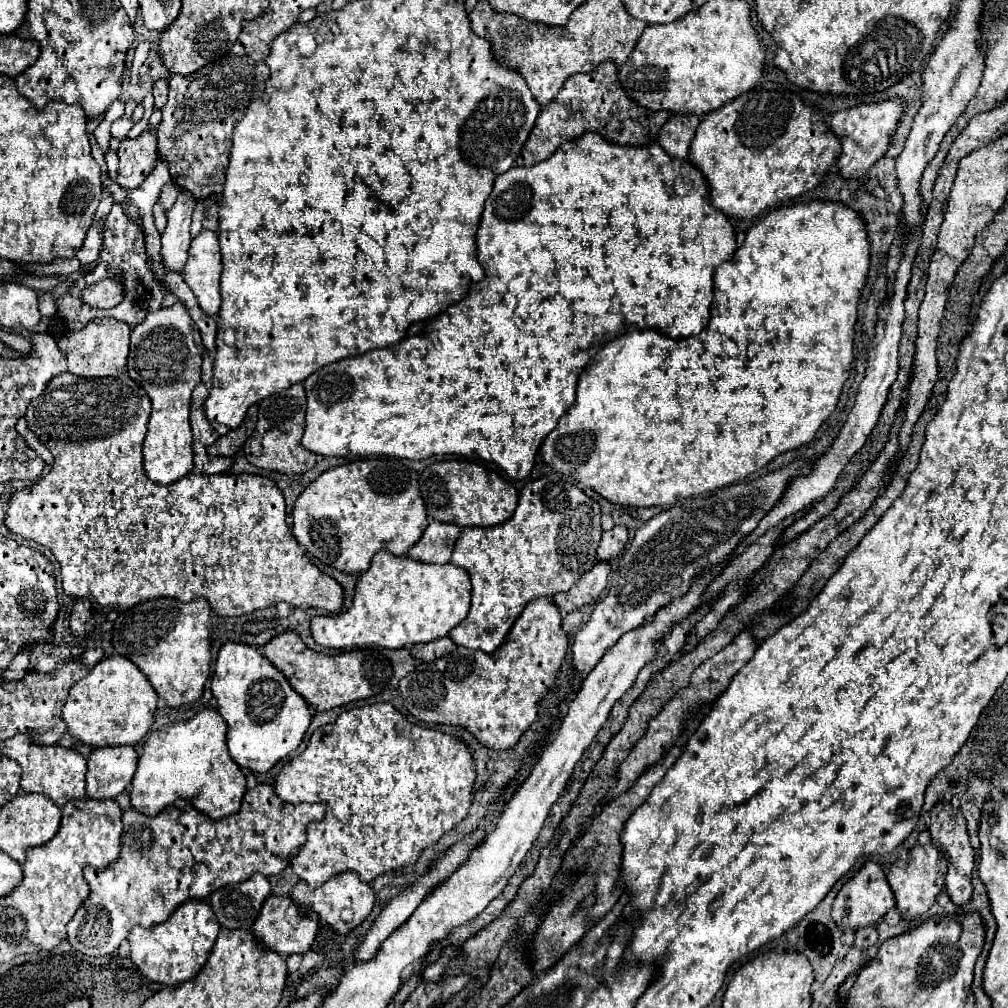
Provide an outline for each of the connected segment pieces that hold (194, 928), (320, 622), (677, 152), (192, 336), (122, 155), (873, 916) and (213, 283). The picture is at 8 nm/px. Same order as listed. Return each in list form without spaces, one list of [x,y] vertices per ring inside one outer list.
[[[187,900],[181,904],[165,922],[151,928],[133,928],[129,934],[131,960],[141,970],[141,974],[157,984],[175,986],[195,978],[205,966],[207,956],[217,940],[221,926],[213,916],[213,910],[205,900]]]
[[[377,552],[371,566],[357,580],[353,604],[343,614],[315,616],[311,636],[323,648],[353,650],[361,646],[411,648],[447,636],[469,612],[471,580],[467,572],[453,564],[423,564],[409,556]]]
[[[671,114],[667,124],[661,128],[657,144],[673,158],[687,158],[689,144],[699,126],[699,118],[693,114]]]
[[[181,302],[157,312],[149,312],[145,322],[131,330],[131,352],[127,360],[129,376],[133,380],[141,380],[141,386],[151,398],[153,406],[143,442],[143,470],[145,476],[155,484],[173,484],[195,468],[189,404],[191,392],[201,380],[201,358],[201,332]]]
[[[145,130],[135,140],[123,140],[119,144],[119,172],[117,184],[121,188],[133,190],[143,184],[143,180],[153,172],[157,164],[157,138],[153,130]]]
[[[869,860],[861,866],[861,870],[839,890],[835,902],[833,902],[833,920],[841,924],[841,930],[853,928],[859,930],[861,926],[875,926],[891,908],[895,906],[895,896],[893,890],[889,888],[889,882],[885,878],[883,868]]]
[[[201,230],[201,234],[191,240],[189,258],[181,274],[187,286],[197,296],[201,310],[207,316],[215,316],[221,306],[221,294],[219,294],[221,254],[215,232]]]

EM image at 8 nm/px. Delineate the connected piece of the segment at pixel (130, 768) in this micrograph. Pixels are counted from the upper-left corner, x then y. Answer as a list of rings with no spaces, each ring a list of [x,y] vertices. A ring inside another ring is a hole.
[[[133,746],[95,748],[87,760],[87,796],[103,800],[127,790],[137,768],[137,758]]]

